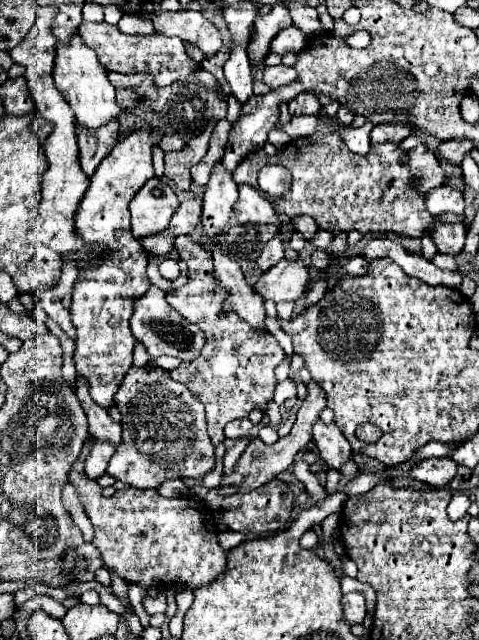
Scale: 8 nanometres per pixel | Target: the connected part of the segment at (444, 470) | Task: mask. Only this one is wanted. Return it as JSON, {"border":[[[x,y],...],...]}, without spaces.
{"border":[[[450,457],[422,459],[412,465],[412,477],[432,487],[444,487],[456,475],[456,463]]]}

